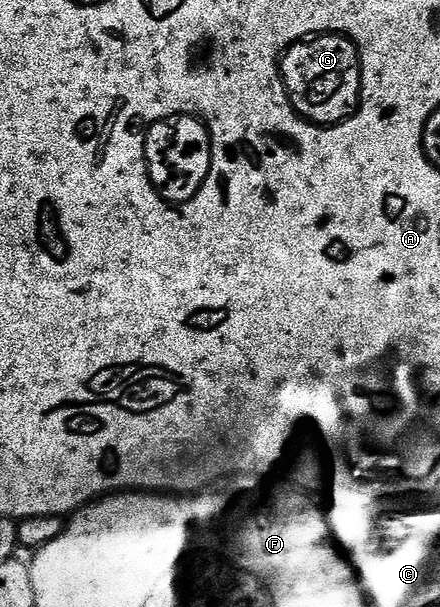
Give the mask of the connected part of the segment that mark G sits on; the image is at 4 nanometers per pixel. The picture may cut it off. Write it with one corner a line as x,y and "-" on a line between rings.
311,31
285,48
279,58
279,68
283,87
291,95
288,105
298,117
312,121
321,133
345,129
347,119
365,109
365,53
361,53
361,41
353,33

